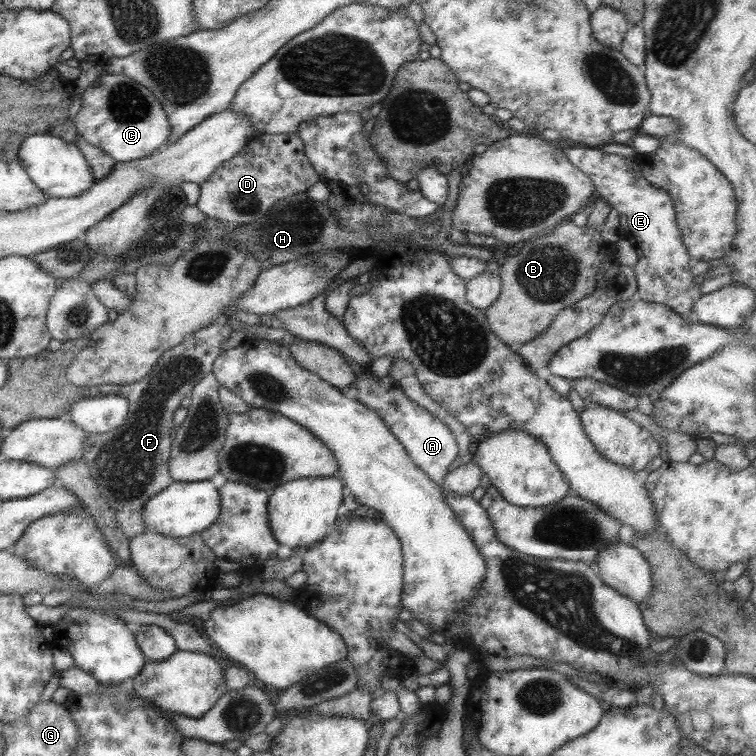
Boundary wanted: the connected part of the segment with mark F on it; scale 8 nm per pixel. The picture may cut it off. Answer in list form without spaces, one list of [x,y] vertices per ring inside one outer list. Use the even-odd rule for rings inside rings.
[[[221,320],[188,335],[180,344],[163,352],[144,378],[121,388],[121,395],[128,400],[126,420],[118,428],[100,434],[90,433],[84,440],[82,458],[98,483],[102,497],[116,512],[119,528],[129,540],[148,531],[142,520],[144,504],[173,483],[168,462],[174,412],[181,407],[182,399],[192,394],[197,381],[213,372],[214,360],[223,353],[222,344],[232,333],[233,328]]]

